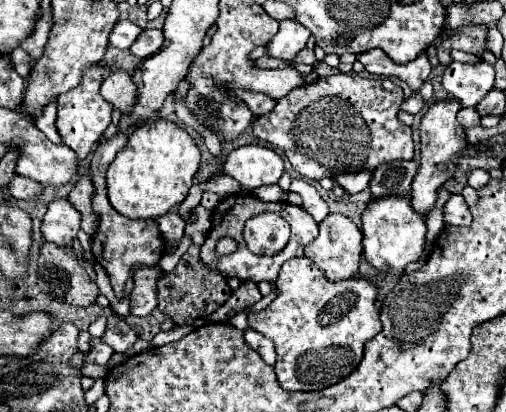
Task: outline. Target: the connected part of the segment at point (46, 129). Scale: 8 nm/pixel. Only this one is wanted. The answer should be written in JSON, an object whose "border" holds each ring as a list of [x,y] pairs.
{"border":[[[56,102],[46,104],[44,110],[42,110],[42,114],[38,114],[38,116],[32,118],[32,124],[34,124],[40,132],[44,132],[48,140],[52,140],[52,142],[58,144],[58,142],[62,142],[62,140],[60,140],[60,136],[58,136],[58,132],[56,132],[54,122],[56,122]]]}

